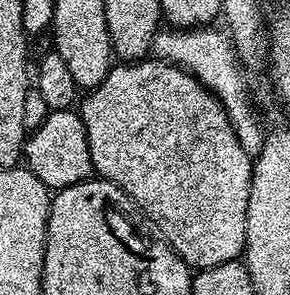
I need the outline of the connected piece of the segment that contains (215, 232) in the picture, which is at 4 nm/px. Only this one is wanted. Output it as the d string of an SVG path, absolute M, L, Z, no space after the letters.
M149 57L144 61L125 61L120 65L110 67L107 77L97 87L88 92L89 95L80 100L79 114L83 125L87 129L87 139L91 149L93 169L100 178L107 179L117 187L124 189L137 208L141 210L153 222L157 234L173 248L180 259L190 269L204 269L231 263L242 258L245 250L245 230L247 229L247 201L251 193L251 181L253 180L253 159L243 149L233 123L229 115L213 92L207 90L200 81L186 71L184 67L178 67L176 63L167 63L157 57Z

